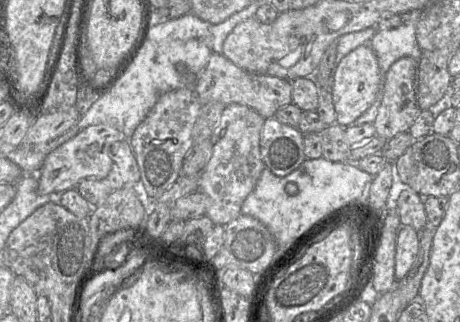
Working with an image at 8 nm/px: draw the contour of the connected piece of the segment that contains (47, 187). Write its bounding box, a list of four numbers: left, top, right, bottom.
[37,124,124,197]

